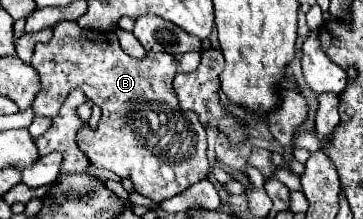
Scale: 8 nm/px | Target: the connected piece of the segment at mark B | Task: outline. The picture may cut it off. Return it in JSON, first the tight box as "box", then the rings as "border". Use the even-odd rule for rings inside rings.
{"box":[31,20,209,202],"border":[[[63,20],[53,28],[49,42],[35,46],[31,64],[41,78],[41,90],[35,96],[33,112],[35,116],[53,120],[69,92],[75,88],[83,90],[103,114],[95,132],[89,128],[81,130],[77,146],[93,166],[129,178],[135,192],[153,202],[161,202],[201,182],[209,174],[205,128],[195,112],[187,114],[179,108],[173,90],[173,78],[179,72],[195,70],[199,60],[199,52],[187,52],[183,56],[147,52],[143,60],[135,60],[119,48],[115,32],[91,32],[79,28],[77,22]],[[167,152],[173,152],[177,162],[169,158]]]}

